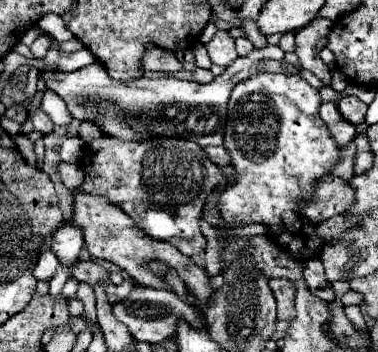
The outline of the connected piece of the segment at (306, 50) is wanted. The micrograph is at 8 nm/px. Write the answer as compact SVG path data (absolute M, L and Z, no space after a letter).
M315 17L309 25L297 31L295 45L297 45L297 57L303 69L317 75L323 83L331 83L331 73L327 65L319 59L319 49L327 45L327 33L331 31L333 21L327 17Z

